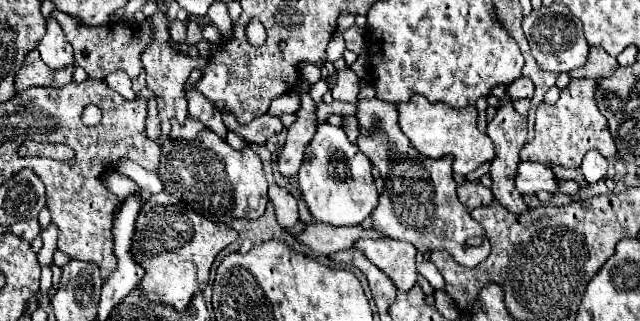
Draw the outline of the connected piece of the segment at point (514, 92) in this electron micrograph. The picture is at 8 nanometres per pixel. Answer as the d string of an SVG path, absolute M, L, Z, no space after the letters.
M519 78L515 82L511 82L511 86L507 86L507 94L511 100L519 100L519 98L531 98L533 96L533 82L529 78Z

